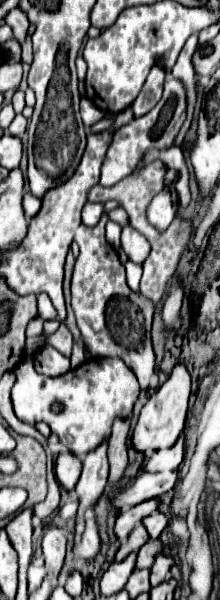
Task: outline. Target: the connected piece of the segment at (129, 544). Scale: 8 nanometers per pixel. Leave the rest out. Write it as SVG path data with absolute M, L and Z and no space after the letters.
M136 524L136 528L130 532L130 536L120 544L118 552L116 552L116 560L124 560L130 552L138 552L138 548L148 540L148 532L142 524Z

